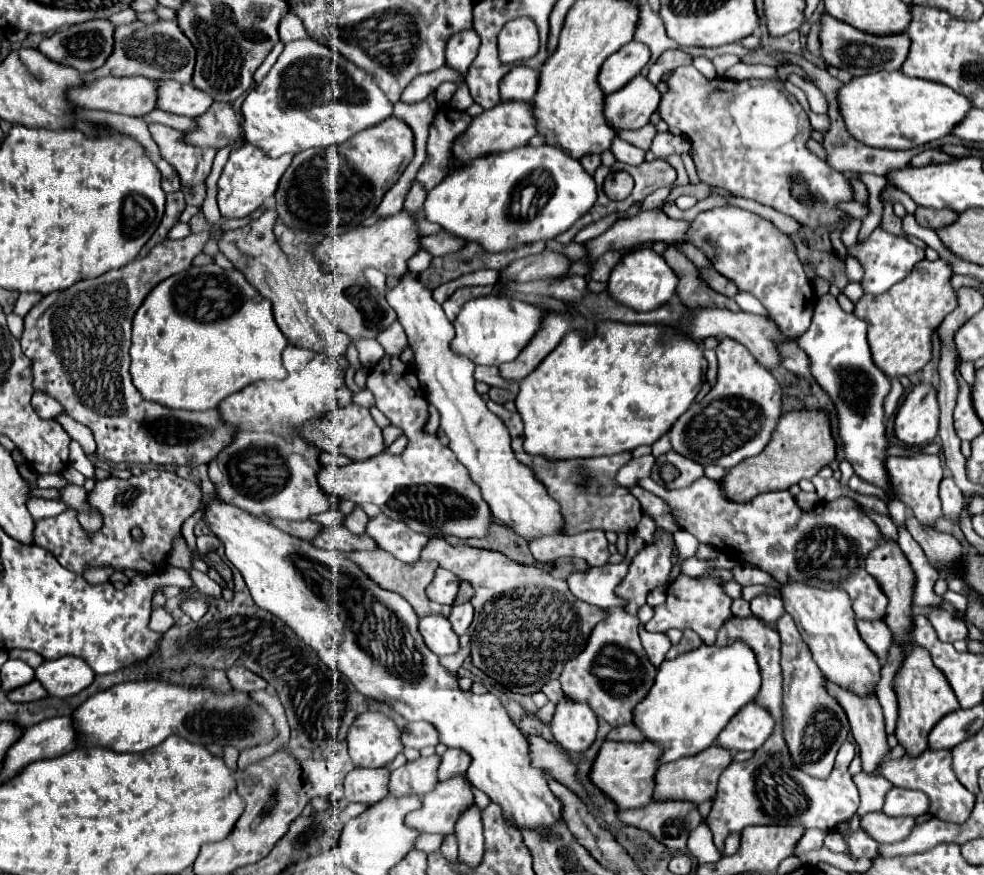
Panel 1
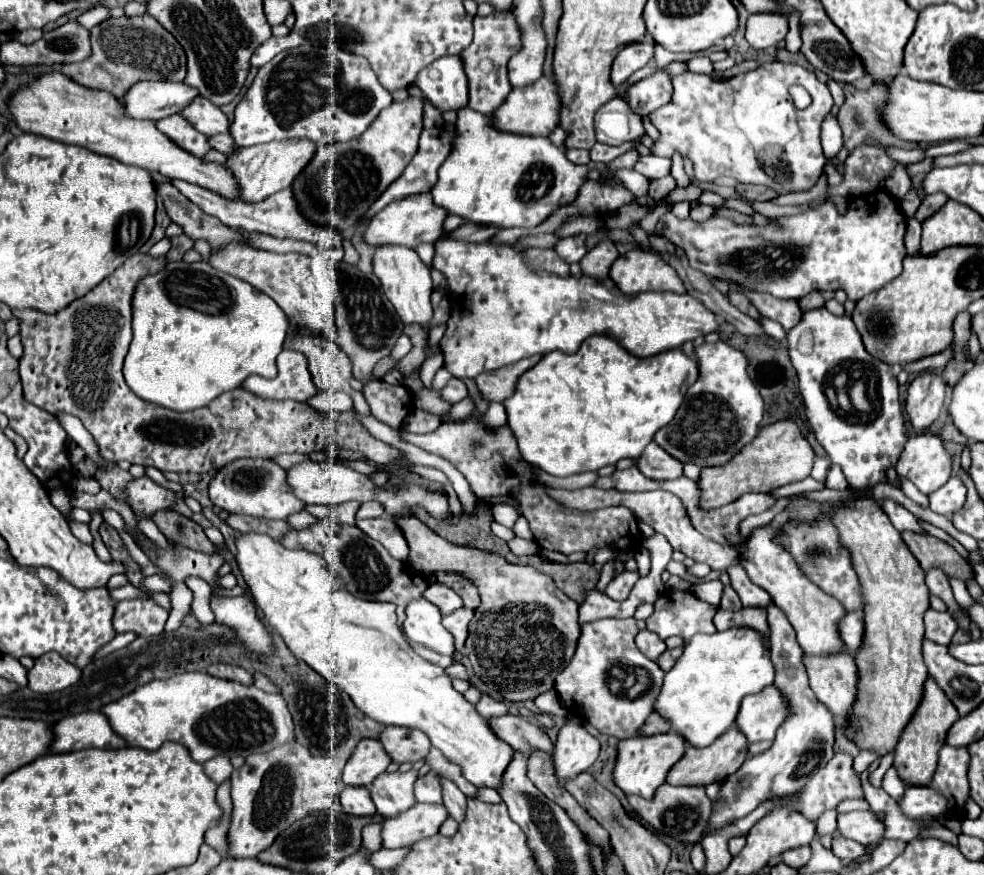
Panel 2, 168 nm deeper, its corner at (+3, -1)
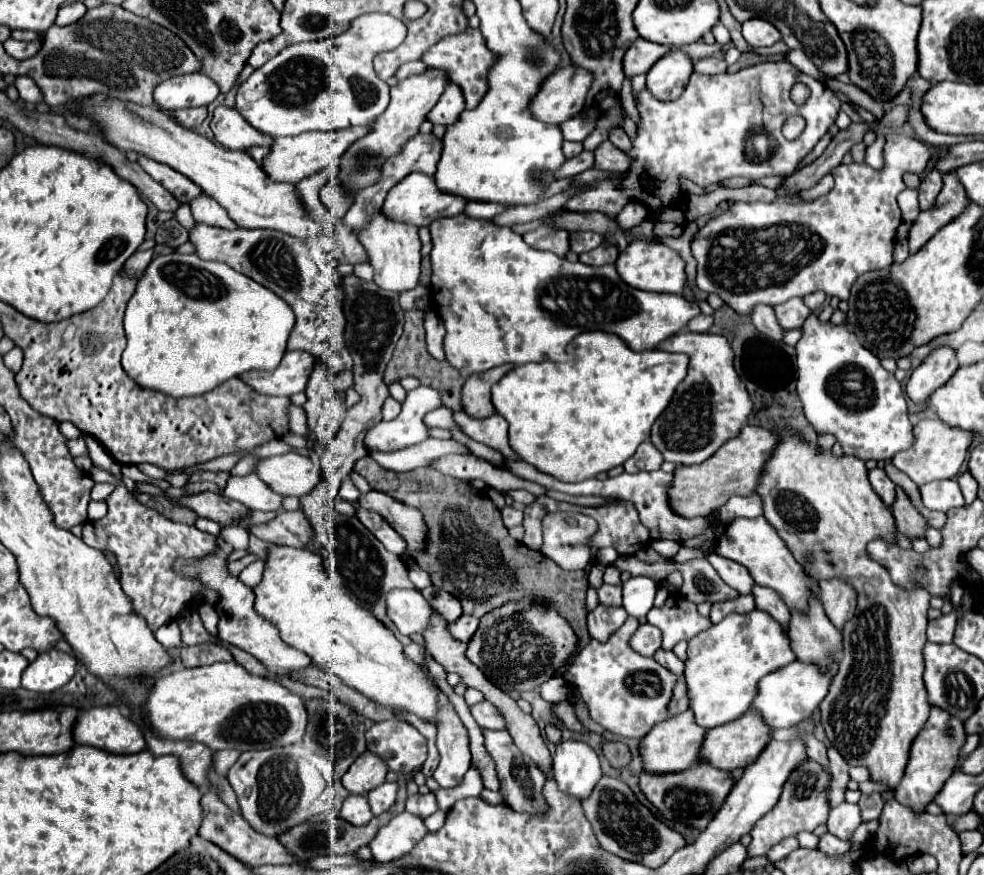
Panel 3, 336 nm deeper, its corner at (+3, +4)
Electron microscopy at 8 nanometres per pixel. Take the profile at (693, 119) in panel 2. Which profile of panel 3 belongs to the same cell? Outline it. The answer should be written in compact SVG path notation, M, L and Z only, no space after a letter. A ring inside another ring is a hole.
M782 61L782 63L758 63L740 69L738 73L720 73L720 75L694 73L690 75L684 93L676 101L658 101L644 89L638 95L638 111L640 111L640 125L638 125L638 137L632 141L632 151L628 153L632 157L628 173L620 175L620 181L614 181L612 177L608 177L606 171L596 171L596 169L588 169L576 175L574 183L590 183L592 187L586 193L580 193L572 201L568 201L564 205L568 211L600 211L608 217L616 217L626 203L638 201L644 203L648 209L652 209L652 213L656 213L674 205L674 199L680 191L678 177L692 179L700 187L710 187L728 177L762 179L772 175L784 175L784 177L792 175L798 163L814 149L814 145L826 135L828 127L834 123L840 111L840 99L824 83L802 73L792 63ZM796 81L806 83L812 91L802 107L798 107L790 99L790 87ZM792 115L804 117L806 127L794 141L788 141L782 135L782 125Z

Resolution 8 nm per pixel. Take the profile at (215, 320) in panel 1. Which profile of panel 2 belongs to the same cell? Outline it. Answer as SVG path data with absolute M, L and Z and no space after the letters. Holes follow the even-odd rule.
M170 262L158 274L146 276L134 292L132 310L132 342L122 372L132 392L148 402L176 412L188 412L238 388L252 374L264 378L274 378L278 374L276 356L282 352L288 332L284 310L264 292L240 278L218 272L208 262Z

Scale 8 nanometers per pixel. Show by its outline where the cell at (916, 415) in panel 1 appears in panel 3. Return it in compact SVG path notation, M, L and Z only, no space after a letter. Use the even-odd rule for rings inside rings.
M940 347L936 351L932 351L922 365L918 365L908 383L906 383L906 393L914 403L928 403L930 395L942 387L958 369L958 361L956 355L950 347Z

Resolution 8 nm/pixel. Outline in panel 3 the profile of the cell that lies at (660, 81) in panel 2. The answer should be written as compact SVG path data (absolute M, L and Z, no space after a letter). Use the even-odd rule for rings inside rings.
M670 51L648 71L646 89L656 99L674 101L682 95L690 73L692 73L690 57L682 51Z

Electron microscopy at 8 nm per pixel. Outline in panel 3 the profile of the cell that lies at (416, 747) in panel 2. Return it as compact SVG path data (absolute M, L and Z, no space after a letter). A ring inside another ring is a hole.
M396 717L374 723L366 731L366 745L380 755L394 773L420 769L428 755L426 737L414 725Z

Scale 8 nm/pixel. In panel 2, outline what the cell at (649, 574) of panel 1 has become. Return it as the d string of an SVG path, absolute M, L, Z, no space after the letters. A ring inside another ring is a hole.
M624 572L620 576L616 576L608 588L606 588L606 596L612 598L612 600L626 600L626 596L630 594L630 590L634 588L638 580L638 574L636 572Z

